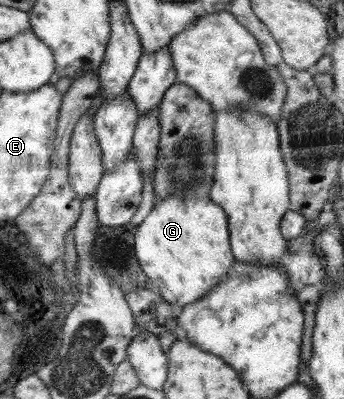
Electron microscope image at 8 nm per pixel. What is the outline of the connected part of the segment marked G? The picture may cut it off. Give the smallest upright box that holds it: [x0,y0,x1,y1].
[135,196,235,310]

